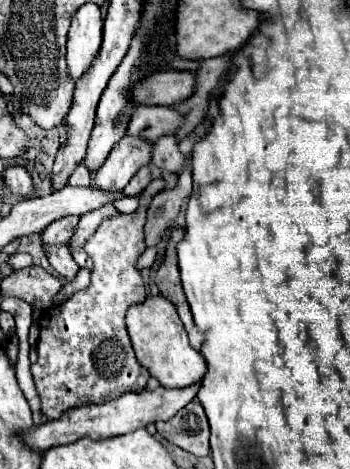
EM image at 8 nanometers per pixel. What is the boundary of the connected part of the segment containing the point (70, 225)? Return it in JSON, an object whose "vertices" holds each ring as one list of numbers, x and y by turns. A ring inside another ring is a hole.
{"vertices":[[66,216,64,220,56,220,56,222,48,224,48,228,44,228,44,232,40,234,42,246,46,250,50,250,52,246,60,246,60,244,66,246,76,230,76,224,78,224,76,216]]}

